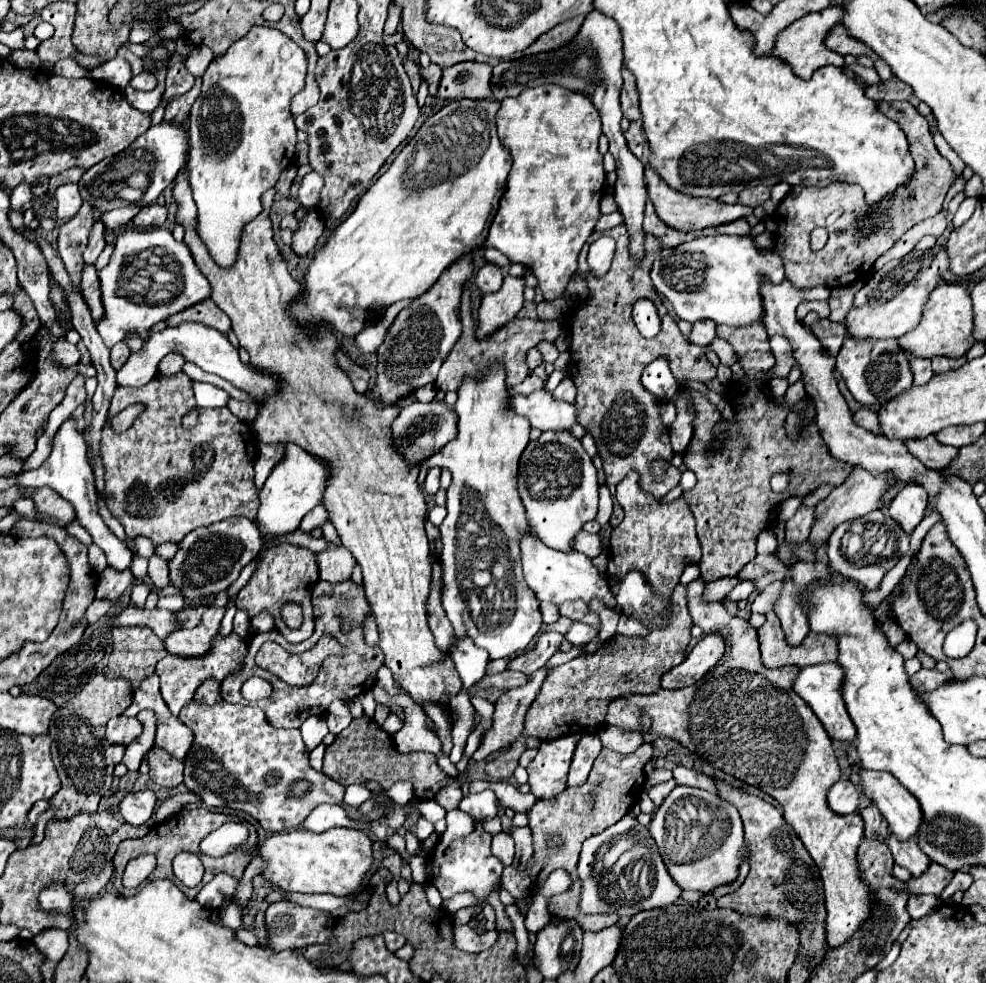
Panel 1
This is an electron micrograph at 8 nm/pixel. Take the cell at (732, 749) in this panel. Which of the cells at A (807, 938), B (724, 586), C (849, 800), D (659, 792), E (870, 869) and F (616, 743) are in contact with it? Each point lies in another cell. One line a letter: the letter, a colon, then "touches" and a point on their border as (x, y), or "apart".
A: touches (818, 871)
B: touches (707, 599)
C: touches (830, 808)
D: apart
E: touches (857, 868)
F: touches (627, 729)

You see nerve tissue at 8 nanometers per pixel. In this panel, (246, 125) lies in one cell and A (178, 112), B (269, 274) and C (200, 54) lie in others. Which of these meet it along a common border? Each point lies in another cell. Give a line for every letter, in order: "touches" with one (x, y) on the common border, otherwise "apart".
A: touches (194, 100)
B: touches (199, 235)
C: touches (207, 67)

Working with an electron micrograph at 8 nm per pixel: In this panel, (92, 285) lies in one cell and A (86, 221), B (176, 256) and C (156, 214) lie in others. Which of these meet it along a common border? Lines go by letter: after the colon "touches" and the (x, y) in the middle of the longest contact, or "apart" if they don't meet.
A: touches (80, 276)
B: touches (101, 299)
C: apart

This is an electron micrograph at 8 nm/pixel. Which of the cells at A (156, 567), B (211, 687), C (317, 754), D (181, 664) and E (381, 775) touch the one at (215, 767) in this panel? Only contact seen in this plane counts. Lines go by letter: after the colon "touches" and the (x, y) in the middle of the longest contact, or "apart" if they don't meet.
A: apart
B: touches (205, 704)
C: touches (311, 766)
D: touches (183, 706)
E: touches (333, 779)

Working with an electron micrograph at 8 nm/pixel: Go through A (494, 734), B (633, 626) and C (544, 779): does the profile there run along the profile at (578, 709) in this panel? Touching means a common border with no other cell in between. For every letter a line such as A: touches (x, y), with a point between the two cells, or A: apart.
A: touches (524, 717)
B: touches (633, 636)
C: touches (560, 736)

